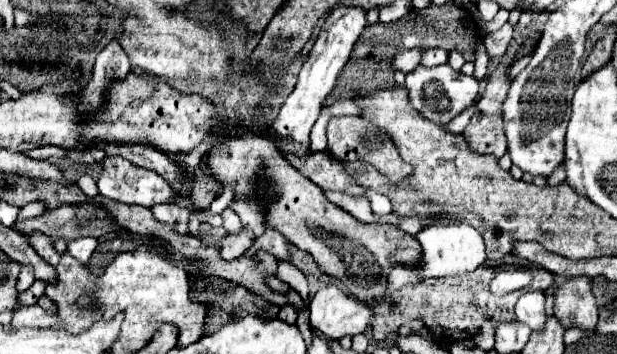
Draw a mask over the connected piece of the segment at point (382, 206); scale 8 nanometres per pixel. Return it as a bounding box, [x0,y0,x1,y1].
[366,189,392,215]

